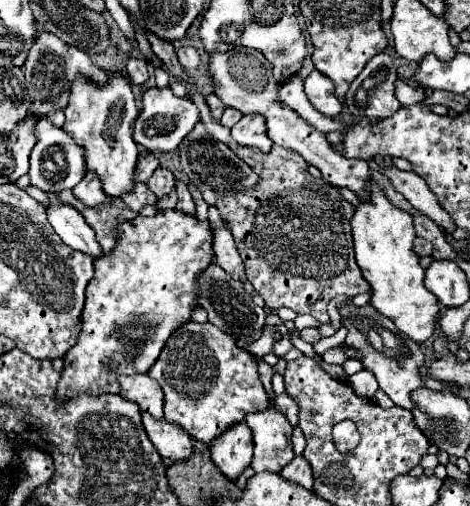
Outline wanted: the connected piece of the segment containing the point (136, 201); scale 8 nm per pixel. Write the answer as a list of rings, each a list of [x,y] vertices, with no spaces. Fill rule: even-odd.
[[[137,183],[137,185],[135,185],[135,191],[133,191],[133,193],[127,193],[127,195],[123,197],[123,201],[125,201],[125,205],[127,205],[129,209],[133,209],[135,213],[139,213],[141,207],[145,207],[145,205],[155,205],[155,203],[157,203],[157,197],[149,191],[149,187],[147,187],[145,183]]]

